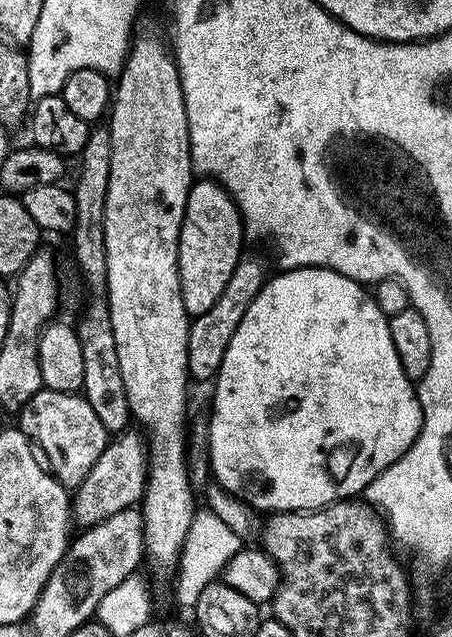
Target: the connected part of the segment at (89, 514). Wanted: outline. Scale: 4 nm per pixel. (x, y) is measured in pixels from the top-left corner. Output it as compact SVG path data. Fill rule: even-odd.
M139 431L121 432L102 450L98 462L71 497L72 519L77 525L91 526L106 518L114 518L127 508L137 507L143 501L148 481L148 453L146 440Z

